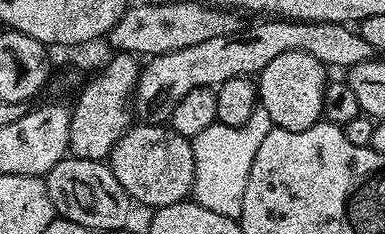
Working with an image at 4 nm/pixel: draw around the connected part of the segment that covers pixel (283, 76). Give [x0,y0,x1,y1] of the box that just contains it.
[257,52,328,132]

